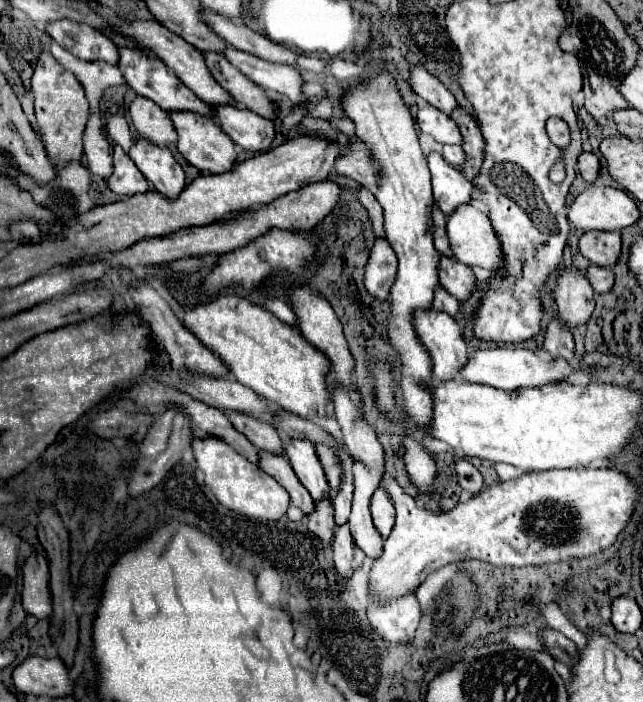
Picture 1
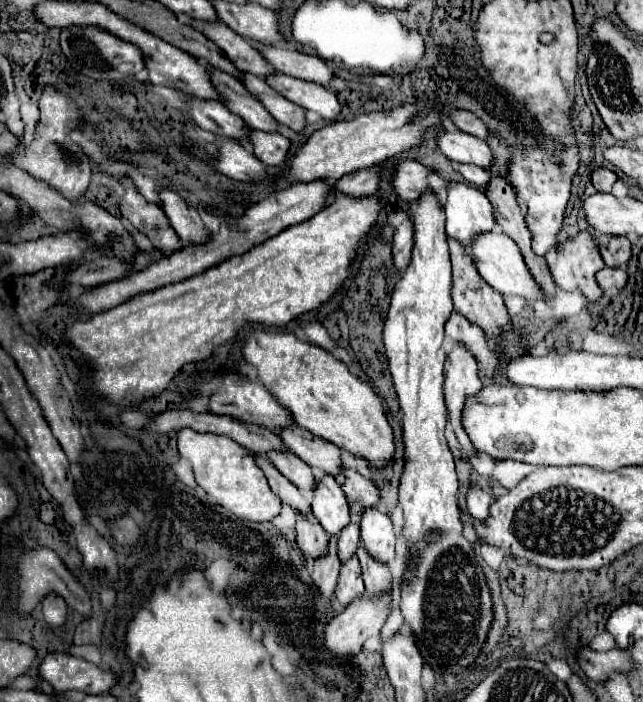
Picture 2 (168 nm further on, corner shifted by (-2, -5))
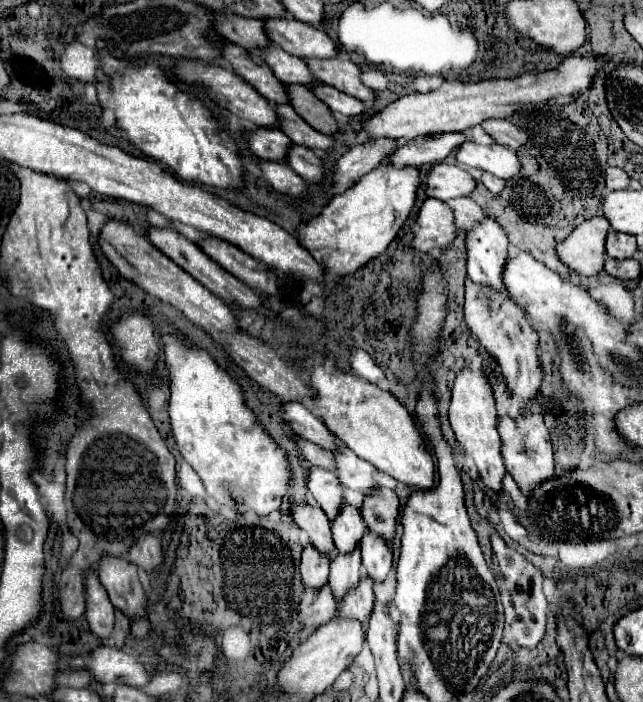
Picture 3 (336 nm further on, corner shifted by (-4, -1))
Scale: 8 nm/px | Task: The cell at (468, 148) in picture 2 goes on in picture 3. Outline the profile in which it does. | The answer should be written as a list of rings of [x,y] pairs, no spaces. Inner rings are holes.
[[[464,142],[456,154],[456,160],[470,168],[478,168],[504,180],[514,178],[522,168],[516,152],[502,144],[480,146],[474,142]]]

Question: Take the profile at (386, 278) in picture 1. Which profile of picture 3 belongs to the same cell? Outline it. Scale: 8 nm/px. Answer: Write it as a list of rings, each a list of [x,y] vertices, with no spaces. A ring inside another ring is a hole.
[[[428,198],[422,204],[418,212],[418,226],[420,230],[416,232],[412,246],[422,252],[446,250],[458,236],[452,208],[436,198]]]

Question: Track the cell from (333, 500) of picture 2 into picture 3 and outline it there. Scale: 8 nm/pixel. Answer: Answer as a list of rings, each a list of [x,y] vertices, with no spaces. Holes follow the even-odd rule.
[[[344,506],[340,516],[336,520],[332,520],[334,544],[336,544],[336,550],[342,554],[356,550],[356,546],[360,544],[360,540],[366,532],[368,532],[368,528],[364,526],[362,514],[354,506]]]

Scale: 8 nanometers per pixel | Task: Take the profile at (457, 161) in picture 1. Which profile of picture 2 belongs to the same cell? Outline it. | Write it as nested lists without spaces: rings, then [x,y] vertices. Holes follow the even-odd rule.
[[[462,164],[462,166],[458,166],[458,172],[460,172],[470,184],[480,186],[480,188],[490,180],[490,172],[484,170],[484,168],[478,168],[478,166],[474,166],[474,164]]]

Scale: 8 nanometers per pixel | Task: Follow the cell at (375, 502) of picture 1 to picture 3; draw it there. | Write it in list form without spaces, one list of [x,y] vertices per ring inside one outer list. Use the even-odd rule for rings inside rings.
[[[368,532],[360,542],[360,550],[362,550],[362,566],[366,570],[366,576],[372,582],[384,582],[392,568],[392,552],[388,544],[380,536]]]

